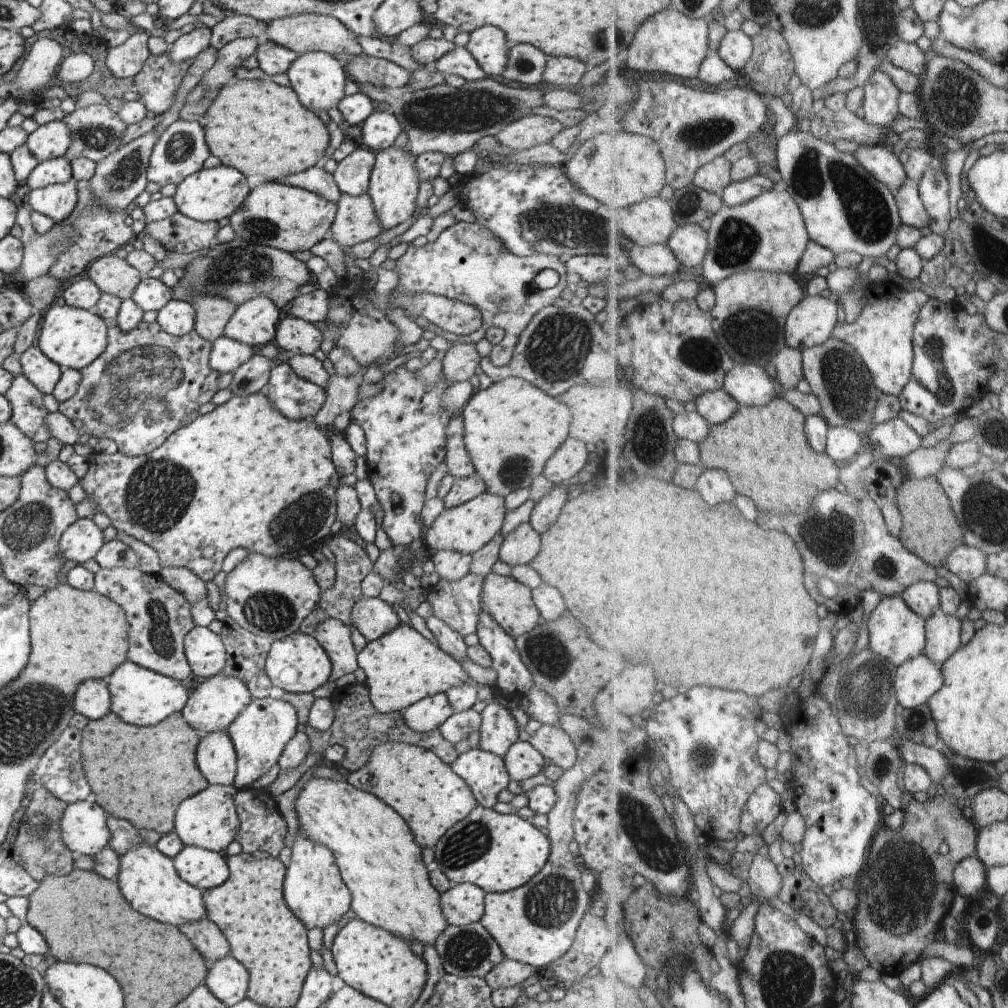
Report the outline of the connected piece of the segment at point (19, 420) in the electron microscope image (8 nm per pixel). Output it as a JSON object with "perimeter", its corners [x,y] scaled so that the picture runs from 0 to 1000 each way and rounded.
{"perimeter":[[[13,373],[13,379],[5,390],[11,403],[11,419],[35,440],[51,436],[46,413],[49,408],[44,403],[43,391],[24,373]]]}

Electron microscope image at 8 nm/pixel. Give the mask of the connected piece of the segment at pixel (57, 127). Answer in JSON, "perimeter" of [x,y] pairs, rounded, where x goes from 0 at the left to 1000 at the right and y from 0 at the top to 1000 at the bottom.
{"perimeter":[[[63,118],[40,124],[27,135],[25,143],[38,161],[64,156],[71,143],[69,127]]]}

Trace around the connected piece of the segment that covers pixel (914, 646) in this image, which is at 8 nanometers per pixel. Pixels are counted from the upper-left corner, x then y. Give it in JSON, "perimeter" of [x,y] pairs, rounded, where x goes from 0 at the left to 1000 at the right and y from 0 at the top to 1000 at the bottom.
{"perimeter":[[[896,590],[878,591],[862,615],[864,641],[891,662],[920,649],[923,639],[922,614],[908,607]]]}

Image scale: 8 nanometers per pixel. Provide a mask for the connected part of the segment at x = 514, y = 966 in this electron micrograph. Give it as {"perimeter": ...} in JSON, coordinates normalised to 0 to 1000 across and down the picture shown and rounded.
{"perimeter":[[[500,951],[486,962],[481,972],[488,980],[488,983],[490,983],[491,981],[515,978],[515,976],[518,976],[520,972],[531,965],[533,963],[524,956],[508,951]]]}

